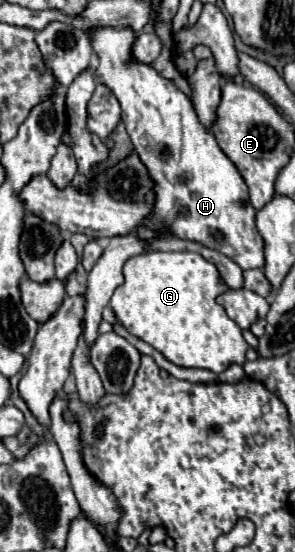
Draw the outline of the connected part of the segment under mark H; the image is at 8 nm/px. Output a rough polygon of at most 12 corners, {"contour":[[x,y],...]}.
{"contour":[[90,32],[156,182],[146,224],[262,268],[248,186],[190,98]]}

